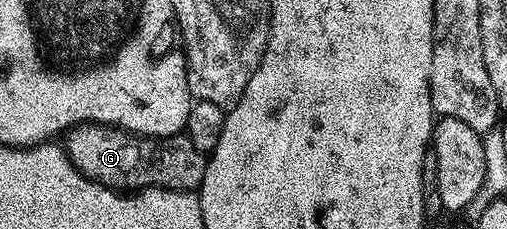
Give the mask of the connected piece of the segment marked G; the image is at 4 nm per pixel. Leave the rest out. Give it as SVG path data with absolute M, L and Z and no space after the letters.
M105 122L78 123L76 127L69 128L64 132L63 146L65 154L80 175L85 175L92 183L111 187L118 193L136 193L147 187L165 187L169 191L197 191L203 181L207 162L206 152L195 149L189 136L184 133L155 139L151 135L137 135L133 131L112 127Z

